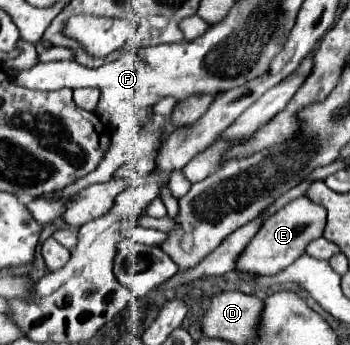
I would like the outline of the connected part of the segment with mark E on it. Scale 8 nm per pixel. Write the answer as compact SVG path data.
M298 197L286 203L282 209L278 209L264 221L262 229L246 245L244 253L236 259L236 271L252 275L276 275L304 253L308 241L322 237L324 225L326 225L326 211L320 205L314 205L308 197Z

